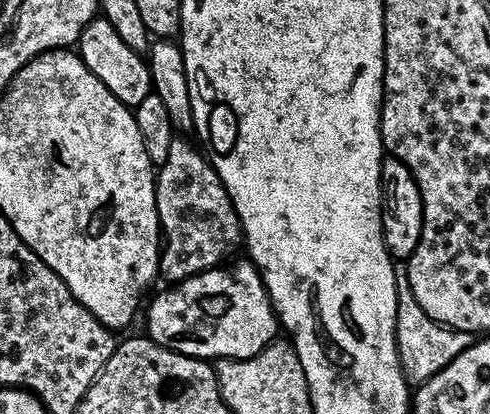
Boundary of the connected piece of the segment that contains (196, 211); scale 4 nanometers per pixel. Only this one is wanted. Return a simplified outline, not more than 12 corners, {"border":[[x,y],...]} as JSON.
{"border":[[173,137],[155,172],[169,284],[242,247],[207,154]]}

